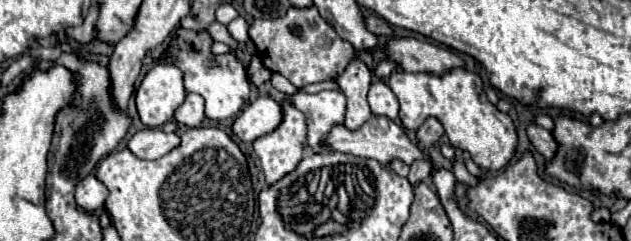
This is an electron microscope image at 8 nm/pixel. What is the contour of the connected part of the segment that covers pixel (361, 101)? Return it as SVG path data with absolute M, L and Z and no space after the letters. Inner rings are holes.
M361 59L349 61L347 69L337 79L339 87L347 97L347 111L345 111L345 127L357 129L365 121L371 119L371 109L367 103L367 91L371 85L371 71Z

